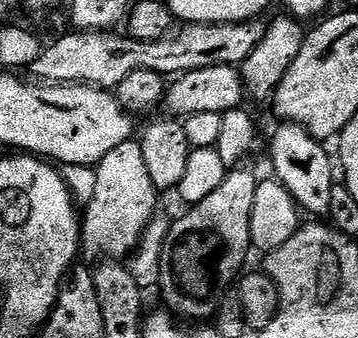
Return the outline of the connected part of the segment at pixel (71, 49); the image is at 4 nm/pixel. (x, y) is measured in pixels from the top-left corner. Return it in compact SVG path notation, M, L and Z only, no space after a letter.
M259 19L243 20L237 24L190 24L181 23L173 27L168 35L161 40L136 40L131 34L123 34L116 30L105 30L102 32L82 32L79 30L68 30L65 36L60 36L52 45L41 51L40 57L33 62L30 69L31 75L40 82L51 82L54 84L91 84L98 88L116 90L124 79L128 78L136 70L152 70L160 72L165 78L176 78L186 72L194 70L206 70L210 66L230 66L236 68L250 58L250 54L264 37L265 25Z

